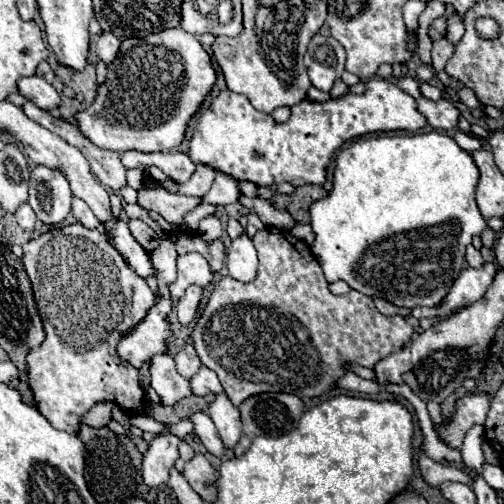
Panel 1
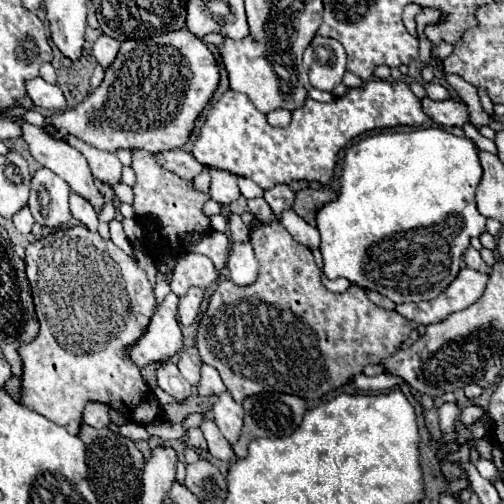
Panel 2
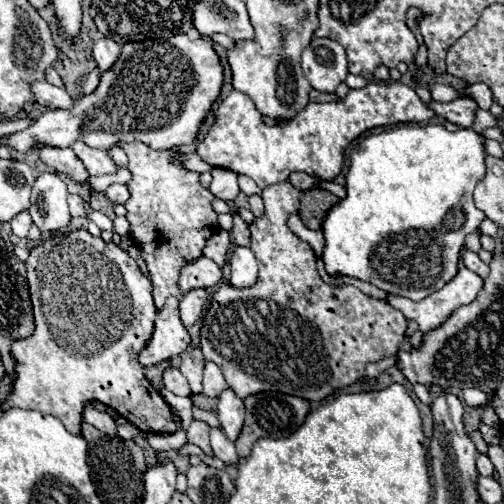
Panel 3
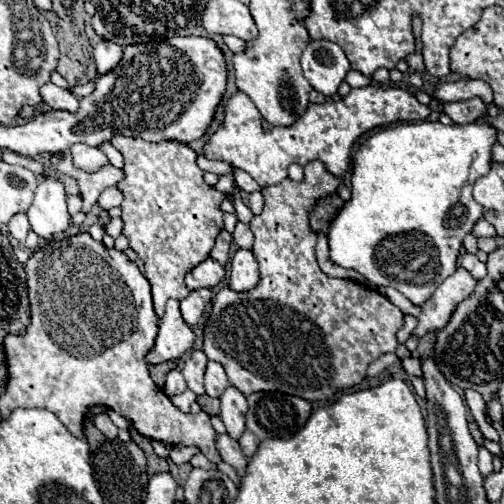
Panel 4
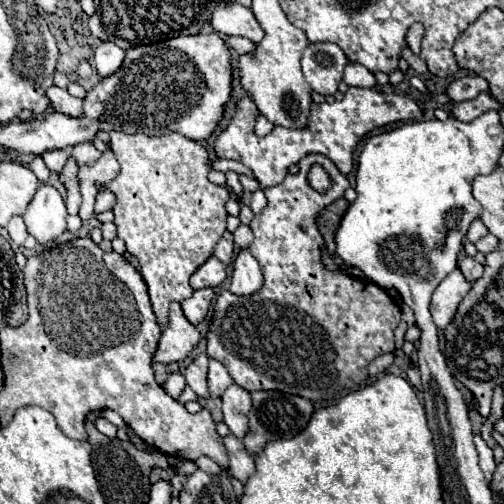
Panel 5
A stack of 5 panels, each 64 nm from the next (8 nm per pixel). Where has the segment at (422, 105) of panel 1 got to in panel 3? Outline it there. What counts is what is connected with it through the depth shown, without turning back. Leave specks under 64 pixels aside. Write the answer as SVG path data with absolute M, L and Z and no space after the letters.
M456 98L452 102L428 102L428 108L440 118L440 120L448 120L460 128L470 128L472 120L474 120L474 112L476 112L476 102L472 98Z

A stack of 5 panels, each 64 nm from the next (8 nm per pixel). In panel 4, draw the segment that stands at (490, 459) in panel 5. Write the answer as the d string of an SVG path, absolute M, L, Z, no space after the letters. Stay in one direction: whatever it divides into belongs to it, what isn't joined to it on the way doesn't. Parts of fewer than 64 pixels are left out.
M480 446L480 458L478 458L478 468L482 472L482 476L488 476L492 472L492 454Z

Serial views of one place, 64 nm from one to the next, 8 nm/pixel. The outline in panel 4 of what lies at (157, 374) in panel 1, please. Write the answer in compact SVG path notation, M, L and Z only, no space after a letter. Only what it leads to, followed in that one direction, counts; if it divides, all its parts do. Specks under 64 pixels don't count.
M174 368L166 374L166 388L164 390L176 390L176 392L184 392L188 386L186 386L186 380L184 376Z

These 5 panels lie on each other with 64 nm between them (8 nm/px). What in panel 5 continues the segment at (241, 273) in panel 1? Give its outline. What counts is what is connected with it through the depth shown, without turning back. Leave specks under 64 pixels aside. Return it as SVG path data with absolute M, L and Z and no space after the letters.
M242 250L234 260L234 272L230 278L230 292L246 296L246 294L260 290L262 284L264 284L264 278L262 278L258 260L248 250Z

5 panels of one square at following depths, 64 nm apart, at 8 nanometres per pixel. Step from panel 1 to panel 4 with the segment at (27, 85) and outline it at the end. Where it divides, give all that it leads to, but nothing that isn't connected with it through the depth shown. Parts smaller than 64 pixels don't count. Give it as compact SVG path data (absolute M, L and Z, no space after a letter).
M52 82L40 86L40 96L42 96L42 102L54 110L76 112L76 108L78 108L78 100L72 96L72 92L66 88L58 88Z

